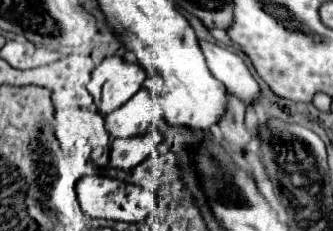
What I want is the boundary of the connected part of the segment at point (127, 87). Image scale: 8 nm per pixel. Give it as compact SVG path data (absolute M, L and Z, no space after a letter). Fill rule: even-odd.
M108 56L92 70L88 92L92 94L98 112L108 114L128 102L142 88L144 80L146 72L140 64L120 56Z

